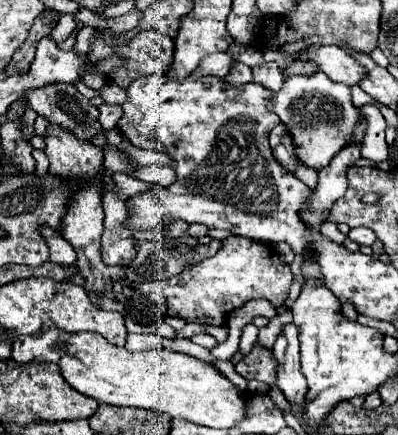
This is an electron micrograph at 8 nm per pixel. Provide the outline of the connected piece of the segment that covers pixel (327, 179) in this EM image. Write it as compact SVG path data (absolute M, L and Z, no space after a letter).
M362 119L356 125L356 135L354 135L352 143L336 155L336 161L332 161L332 165L328 169L322 169L318 173L318 177L320 177L318 187L314 189L312 197L308 199L308 207L302 211L306 225L320 229L320 225L328 217L328 209L332 207L332 203L336 203L344 195L344 189L348 187L346 171L352 161L360 159L360 147L362 147L364 135L366 135L366 119Z

